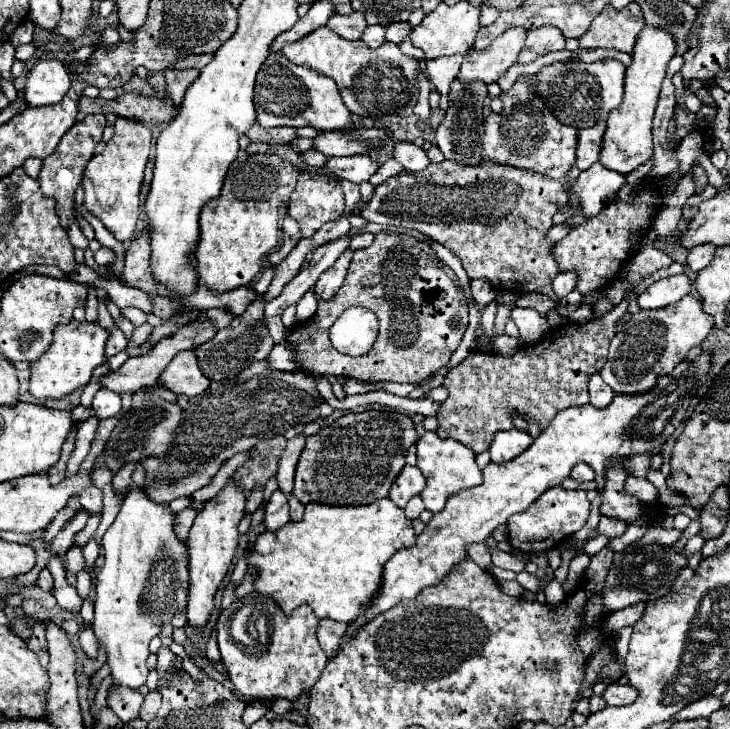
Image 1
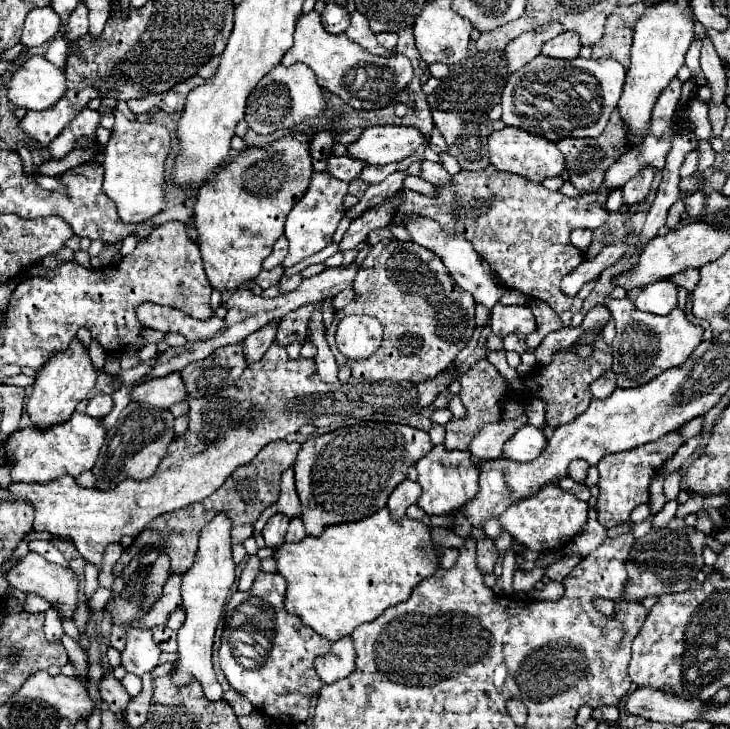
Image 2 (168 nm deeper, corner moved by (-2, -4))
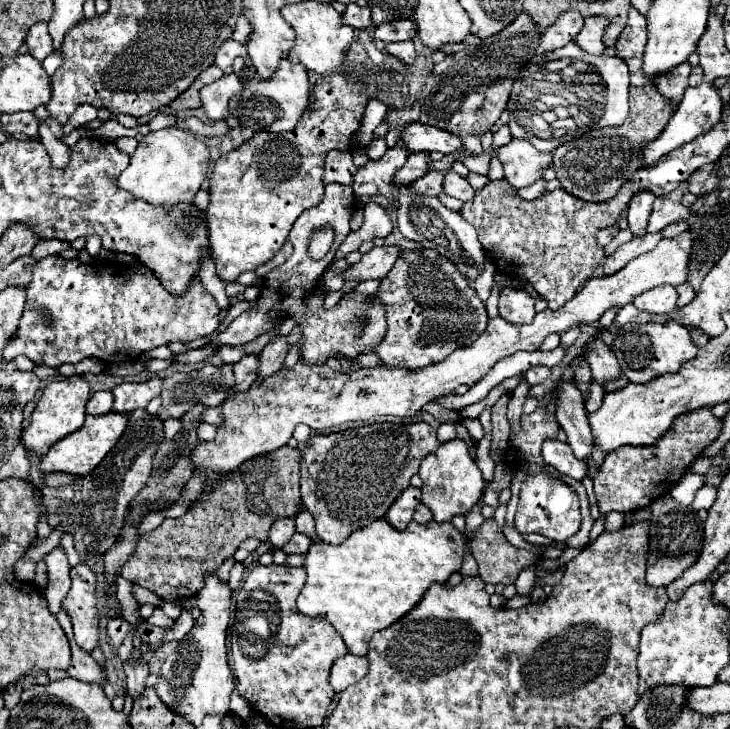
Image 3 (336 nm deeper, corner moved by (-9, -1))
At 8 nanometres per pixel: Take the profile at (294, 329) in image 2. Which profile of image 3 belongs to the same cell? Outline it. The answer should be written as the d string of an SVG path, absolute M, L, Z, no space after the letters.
M288 335L274 337L274 341L270 341L260 353L258 375L268 377L268 375L276 373L282 367L284 359L286 359L286 353L288 353Z

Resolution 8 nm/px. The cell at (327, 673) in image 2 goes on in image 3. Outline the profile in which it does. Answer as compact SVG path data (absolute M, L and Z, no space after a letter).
M346 653L344 657L336 659L332 663L330 671L330 685L336 693L344 691L348 685L360 681L368 673L368 659L366 657L356 657L352 653Z

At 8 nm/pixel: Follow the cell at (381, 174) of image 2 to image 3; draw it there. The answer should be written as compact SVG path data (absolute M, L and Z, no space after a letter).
M412 153L408 157L408 161L404 163L404 167L400 167L392 179L392 185L396 189L400 189L404 183L410 183L410 181L416 181L420 179L422 175L426 175L426 165L428 165L430 157L428 153Z

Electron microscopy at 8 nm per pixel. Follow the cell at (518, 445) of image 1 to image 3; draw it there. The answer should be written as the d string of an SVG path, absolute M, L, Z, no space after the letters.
M558 439L542 443L542 459L544 459L544 463L556 467L562 475L568 475L576 481L580 481L588 471L588 465L580 463L572 455L572 449L568 447L568 443L562 443Z

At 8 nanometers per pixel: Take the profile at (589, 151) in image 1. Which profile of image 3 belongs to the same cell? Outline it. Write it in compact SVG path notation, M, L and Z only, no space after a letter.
M634 57L626 61L630 67L630 115L620 127L604 127L588 131L574 141L560 145L554 151L554 169L556 177L562 183L562 189L570 195L600 203L616 195L620 185L634 175L642 165L642 147L656 139L672 115L672 107L656 91L656 87L642 75L642 59Z

